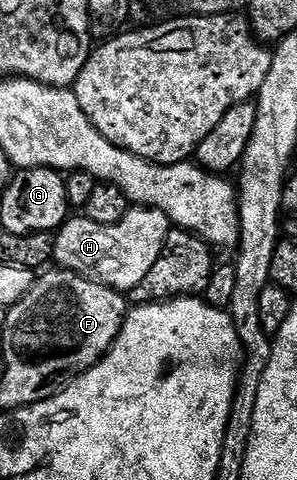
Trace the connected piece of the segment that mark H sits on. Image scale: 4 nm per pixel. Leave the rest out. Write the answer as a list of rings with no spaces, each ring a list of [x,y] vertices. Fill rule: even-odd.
[[[140,205],[130,209],[123,217],[123,221],[115,225],[99,225],[84,217],[78,217],[78,219],[70,217],[56,232],[57,244],[53,257],[58,268],[74,271],[91,281],[99,281],[103,285],[114,287],[116,291],[131,293],[139,285],[139,281],[143,281],[143,277],[147,277],[147,273],[151,273],[155,261],[159,261],[170,230],[169,218],[162,211]]]

